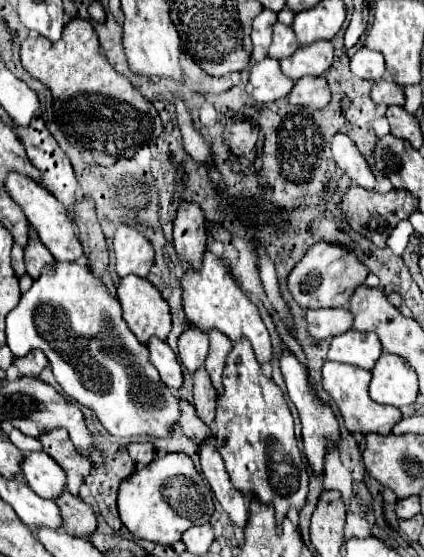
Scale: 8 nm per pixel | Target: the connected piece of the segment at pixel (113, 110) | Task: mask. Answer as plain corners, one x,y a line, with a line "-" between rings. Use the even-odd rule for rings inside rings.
71,19
63,27
63,35
57,43
51,43
45,37
27,37
21,43
21,63
31,77
51,89
55,97
55,123
63,129
71,145
79,151
91,151
99,165
113,165
121,157
133,157
137,149
159,137
163,127
155,125
155,117
159,117
157,109
131,85
127,77
119,75
109,65
107,57
101,53
97,33
89,19
-
63,75
67,75
67,83
63,81

